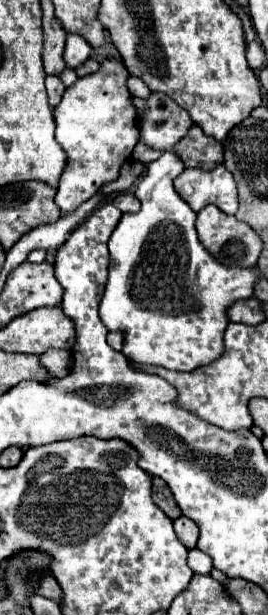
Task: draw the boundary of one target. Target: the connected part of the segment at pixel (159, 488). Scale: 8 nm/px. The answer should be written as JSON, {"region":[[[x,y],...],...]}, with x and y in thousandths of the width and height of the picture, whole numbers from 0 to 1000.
{"region":[[[571,776],[571,815],[578,821],[638,844],[675,841],[675,828],[653,818],[653,808],[638,802],[638,795],[623,792],[616,782],[601,782],[593,776]]]}

